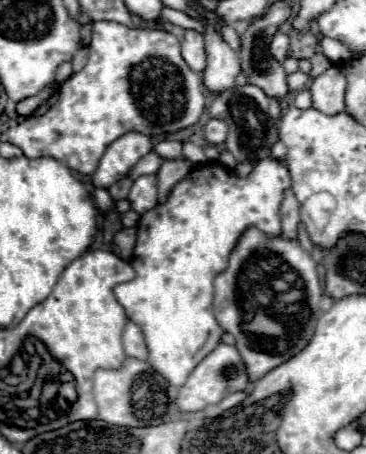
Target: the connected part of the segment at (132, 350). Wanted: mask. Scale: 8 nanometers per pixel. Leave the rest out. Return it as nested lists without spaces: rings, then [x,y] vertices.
[[[128,323],[126,329],[124,329],[124,351],[128,357],[134,357],[134,359],[140,359],[144,361],[148,357],[148,351],[146,351],[146,343],[144,343],[144,335],[142,331],[136,327],[136,323]]]

